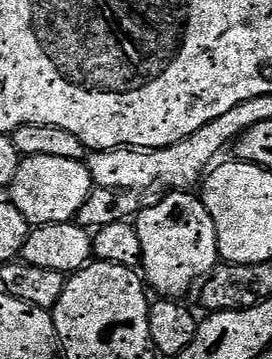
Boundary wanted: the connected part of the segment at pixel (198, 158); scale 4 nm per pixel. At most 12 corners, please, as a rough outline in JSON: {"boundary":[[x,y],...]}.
{"boundary":[[234,113],[170,147],[94,151],[107,189],[193,189],[228,137]]}

